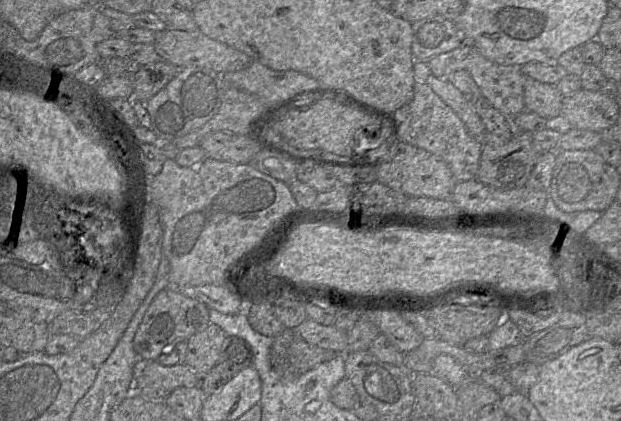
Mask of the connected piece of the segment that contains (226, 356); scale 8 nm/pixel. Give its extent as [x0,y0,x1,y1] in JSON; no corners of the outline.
[196,335,253,396]

